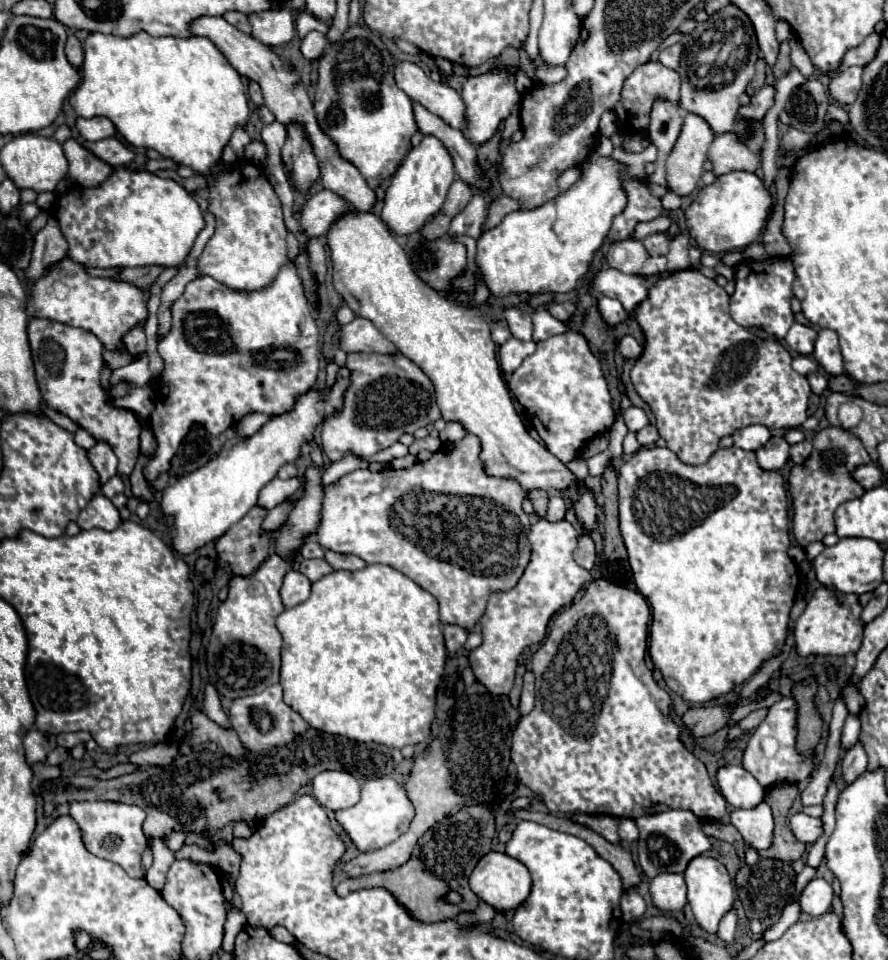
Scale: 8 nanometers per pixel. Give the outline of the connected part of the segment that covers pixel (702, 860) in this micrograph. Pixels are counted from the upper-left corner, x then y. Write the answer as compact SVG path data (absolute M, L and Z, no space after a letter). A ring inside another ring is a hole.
M698 856L688 864L684 878L688 884L688 904L694 912L698 926L710 934L716 934L722 916L734 908L734 886L728 876L728 870L724 868L722 862L710 856Z

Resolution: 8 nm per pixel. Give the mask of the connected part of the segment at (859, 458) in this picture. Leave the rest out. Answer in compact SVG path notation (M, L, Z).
M828 426L816 432L812 440L812 454L802 466L794 464L788 478L788 492L792 496L792 534L800 546L822 540L826 534L832 534L834 528L834 510L852 498L860 498L866 490L852 478L854 470L860 464L868 464L870 456L864 450L858 436L844 428Z

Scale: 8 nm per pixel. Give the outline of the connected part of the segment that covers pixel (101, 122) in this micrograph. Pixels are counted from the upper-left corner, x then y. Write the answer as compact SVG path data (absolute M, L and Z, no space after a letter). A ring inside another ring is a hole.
M102 116L90 118L90 120L78 118L76 126L78 126L80 136L82 136L86 142L98 142L98 140L102 140L102 138L110 138L110 136L116 134L114 124L112 124L108 118L102 118Z

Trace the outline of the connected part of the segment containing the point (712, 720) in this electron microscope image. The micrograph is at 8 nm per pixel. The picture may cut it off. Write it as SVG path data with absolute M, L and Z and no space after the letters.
M710 706L710 708L690 708L684 716L682 722L690 730L692 738L704 738L720 730L726 720L730 718L730 712L726 706Z

